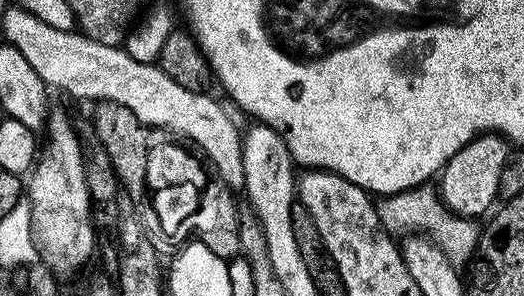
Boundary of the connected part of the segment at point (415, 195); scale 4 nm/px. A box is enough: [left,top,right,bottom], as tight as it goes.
[377,187,481,263]

